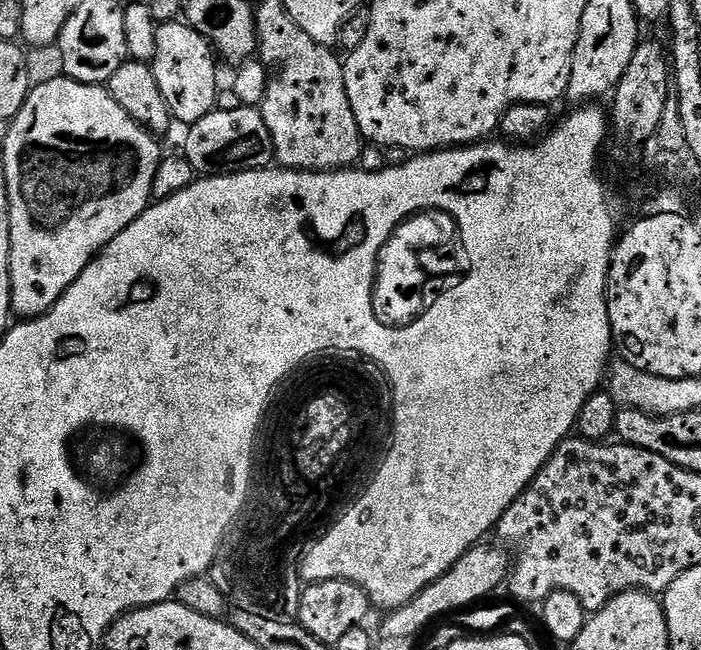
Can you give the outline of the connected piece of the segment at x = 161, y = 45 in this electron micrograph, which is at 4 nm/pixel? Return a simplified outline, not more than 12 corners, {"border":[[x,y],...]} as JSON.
{"border":[[157,27],[151,70],[177,125],[215,112],[212,43]]}

